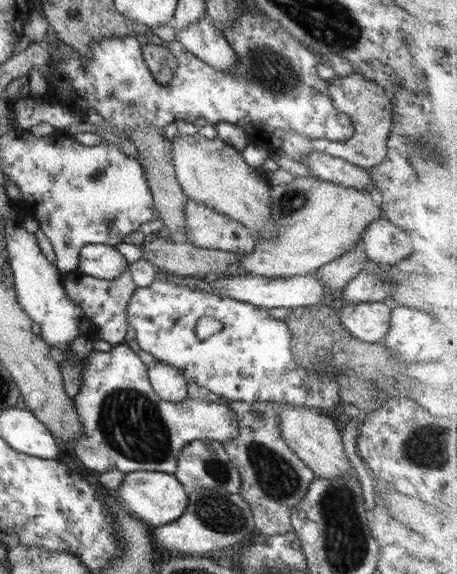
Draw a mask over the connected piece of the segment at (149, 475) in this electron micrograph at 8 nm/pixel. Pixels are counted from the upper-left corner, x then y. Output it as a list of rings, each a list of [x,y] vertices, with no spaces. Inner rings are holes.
[[[135,471],[126,473],[123,481],[117,488],[121,505],[133,517],[150,527],[167,524],[181,518],[185,514],[189,495],[185,487],[177,480],[174,474],[166,472]]]

